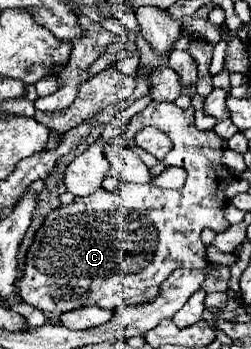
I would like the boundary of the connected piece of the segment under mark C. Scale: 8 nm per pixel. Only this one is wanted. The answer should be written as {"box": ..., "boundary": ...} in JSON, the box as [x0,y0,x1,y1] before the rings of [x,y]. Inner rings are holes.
{"box":[17,103,235,315],"boundary":[[[149,103],[141,113],[129,119],[123,137],[127,145],[139,155],[139,159],[149,167],[151,175],[161,175],[167,167],[183,167],[187,171],[187,181],[177,191],[165,191],[153,183],[133,185],[123,183],[117,193],[109,191],[95,191],[89,197],[75,199],[67,207],[59,207],[51,211],[37,231],[33,245],[27,253],[25,275],[17,281],[19,295],[25,303],[41,309],[47,315],[61,315],[65,311],[73,311],[79,307],[97,305],[101,309],[119,309],[125,305],[141,305],[157,297],[161,283],[179,267],[187,269],[205,269],[205,245],[201,241],[201,231],[205,227],[221,233],[229,227],[223,213],[227,207],[227,185],[235,179],[231,171],[227,171],[221,163],[221,155],[225,151],[223,139],[219,139],[213,131],[197,131],[193,123],[193,107],[179,109],[175,103]],[[143,127],[157,127],[169,135],[173,141],[173,151],[165,155],[165,159],[155,159],[147,151],[139,149],[133,141],[135,133]]]}

